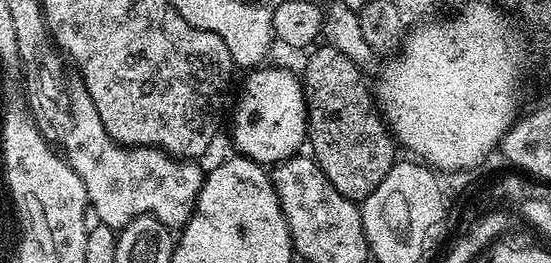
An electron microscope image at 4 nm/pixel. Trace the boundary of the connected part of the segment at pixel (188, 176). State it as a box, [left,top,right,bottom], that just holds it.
[64,82,205,230]

